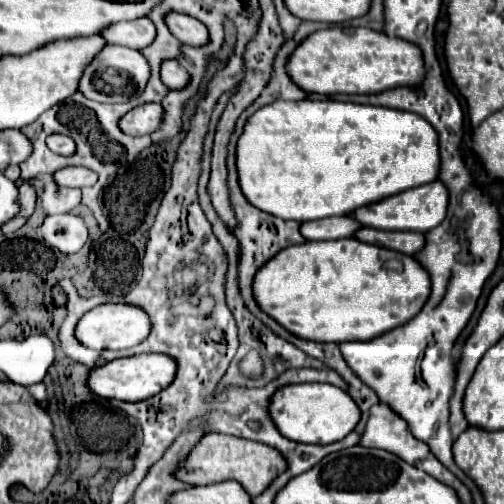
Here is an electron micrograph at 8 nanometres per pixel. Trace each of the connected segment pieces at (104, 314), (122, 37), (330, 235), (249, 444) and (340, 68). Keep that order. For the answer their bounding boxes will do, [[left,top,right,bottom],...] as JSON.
[[74,304,148,352],[100,18,156,50],[300,218,362,240],[174,432,284,496],[286,26,424,94]]

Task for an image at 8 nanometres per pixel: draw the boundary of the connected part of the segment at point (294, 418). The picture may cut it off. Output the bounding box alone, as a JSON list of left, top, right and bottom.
[268,382,360,444]

